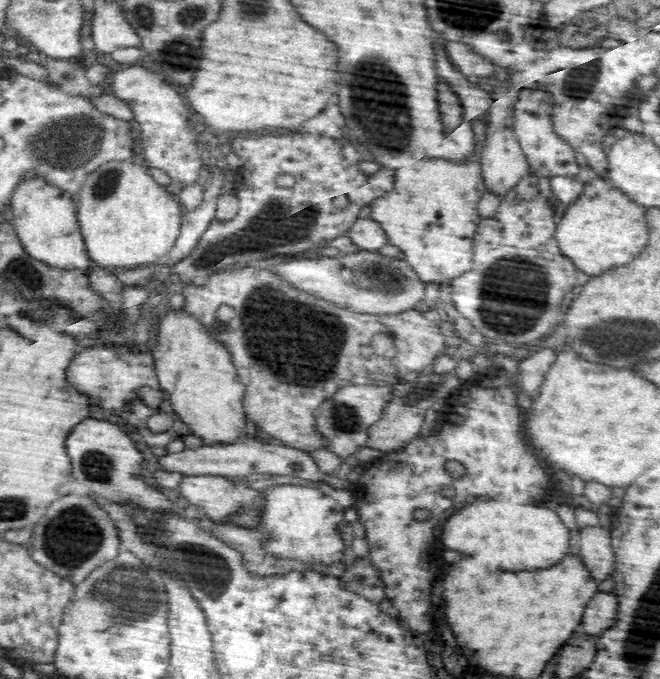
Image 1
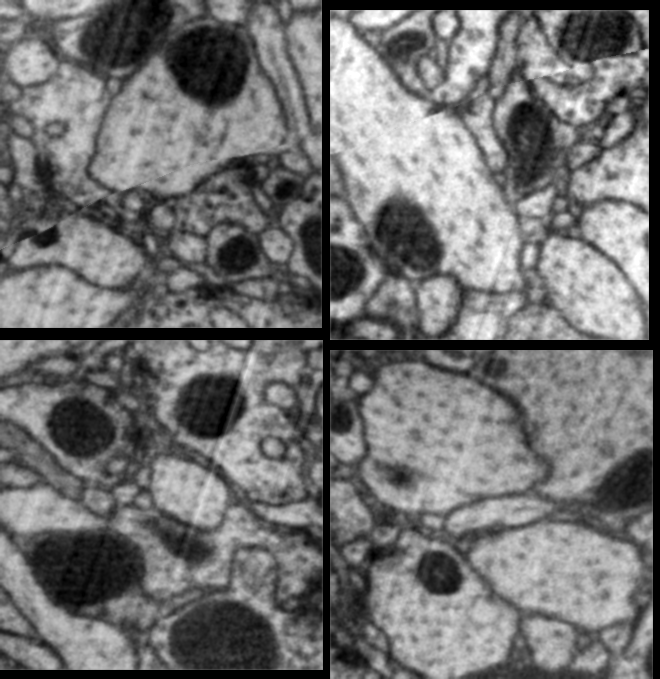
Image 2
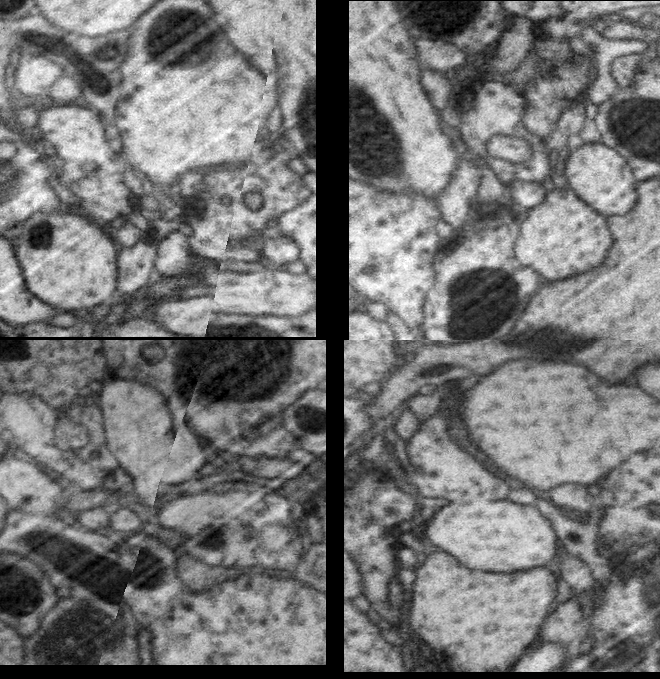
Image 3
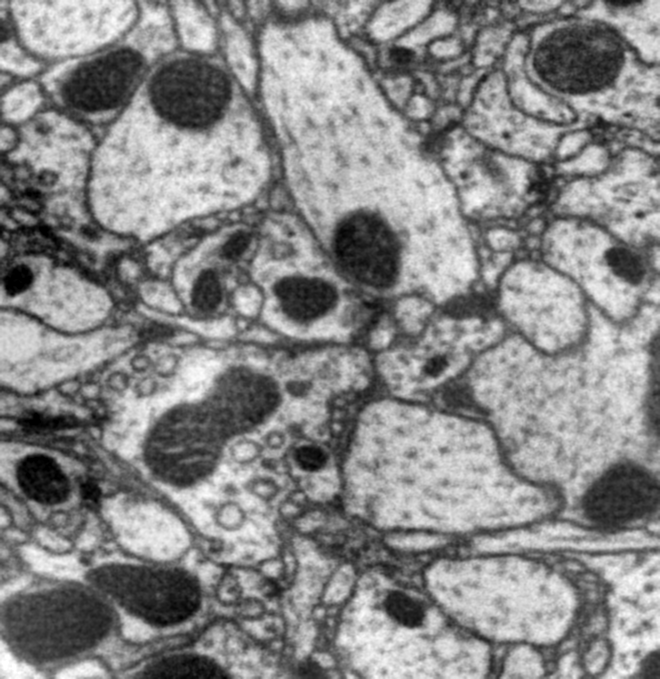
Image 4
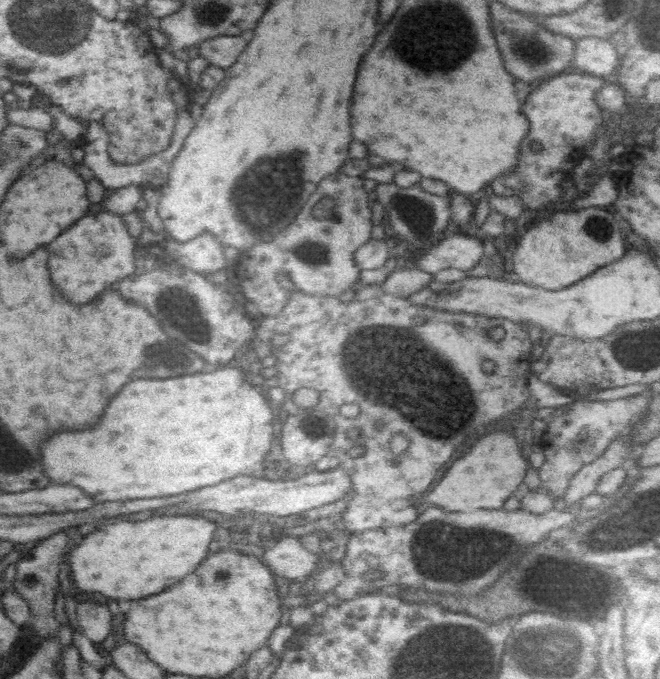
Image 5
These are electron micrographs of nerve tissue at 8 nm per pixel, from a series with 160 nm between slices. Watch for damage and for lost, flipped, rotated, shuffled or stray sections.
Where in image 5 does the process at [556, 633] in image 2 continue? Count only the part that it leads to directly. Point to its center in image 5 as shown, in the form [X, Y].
[94, 620]

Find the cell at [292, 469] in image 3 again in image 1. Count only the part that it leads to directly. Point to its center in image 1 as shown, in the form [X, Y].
[247, 455]

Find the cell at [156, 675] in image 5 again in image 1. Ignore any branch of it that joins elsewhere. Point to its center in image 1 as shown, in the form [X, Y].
[600, 613]

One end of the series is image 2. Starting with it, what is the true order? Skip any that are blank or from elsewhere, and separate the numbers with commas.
2, 4, 5, 3, 1

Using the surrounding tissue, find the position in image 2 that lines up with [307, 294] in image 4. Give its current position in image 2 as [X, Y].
[339, 262]

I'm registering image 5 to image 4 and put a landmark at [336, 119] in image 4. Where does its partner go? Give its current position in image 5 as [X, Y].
[288, 81]

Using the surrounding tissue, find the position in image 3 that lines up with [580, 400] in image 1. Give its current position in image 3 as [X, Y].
[542, 395]

